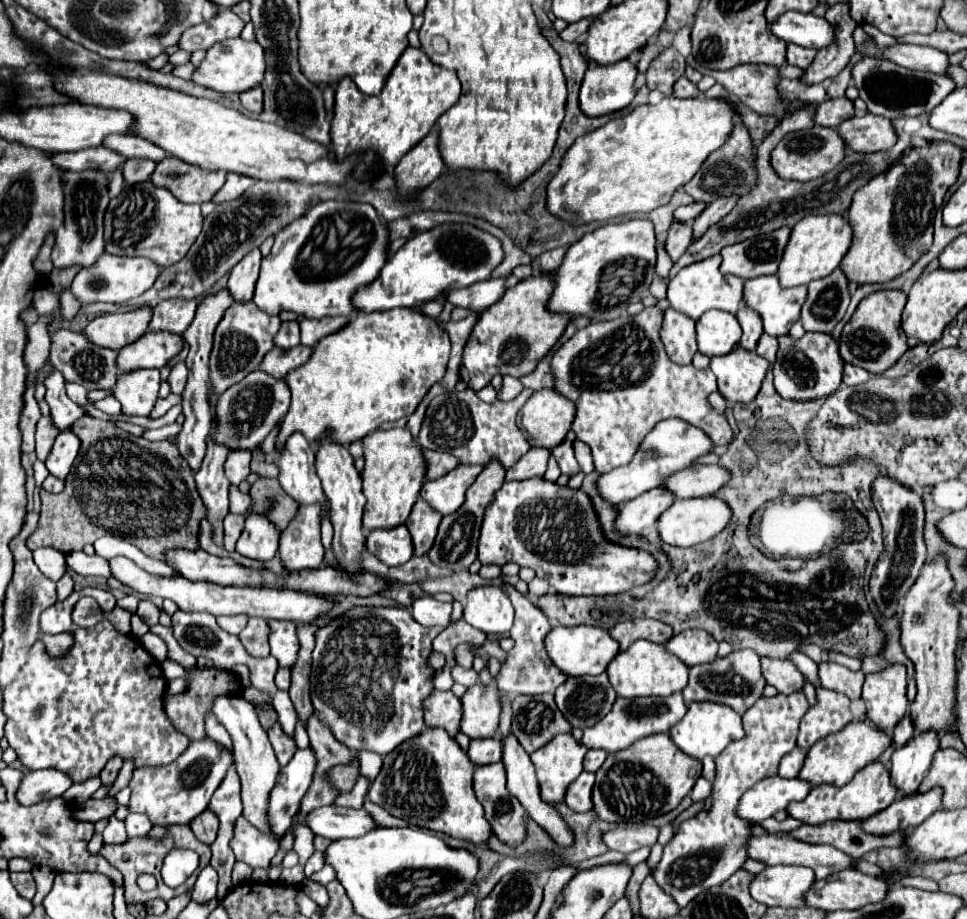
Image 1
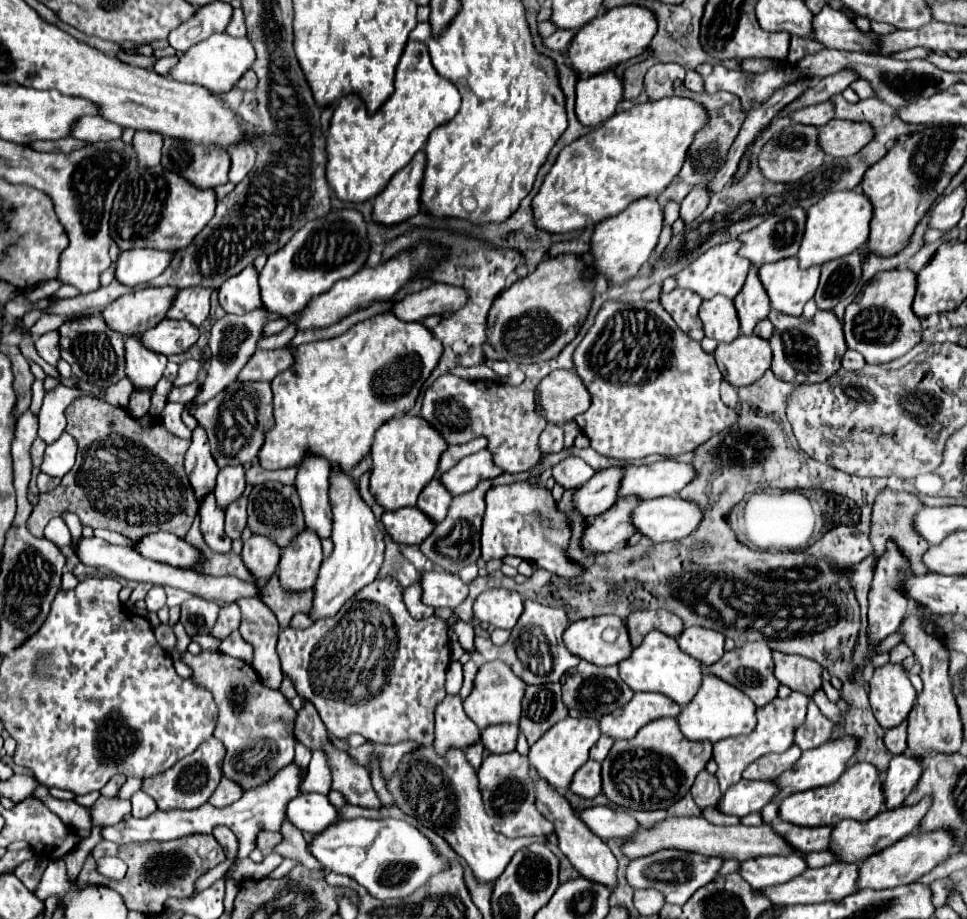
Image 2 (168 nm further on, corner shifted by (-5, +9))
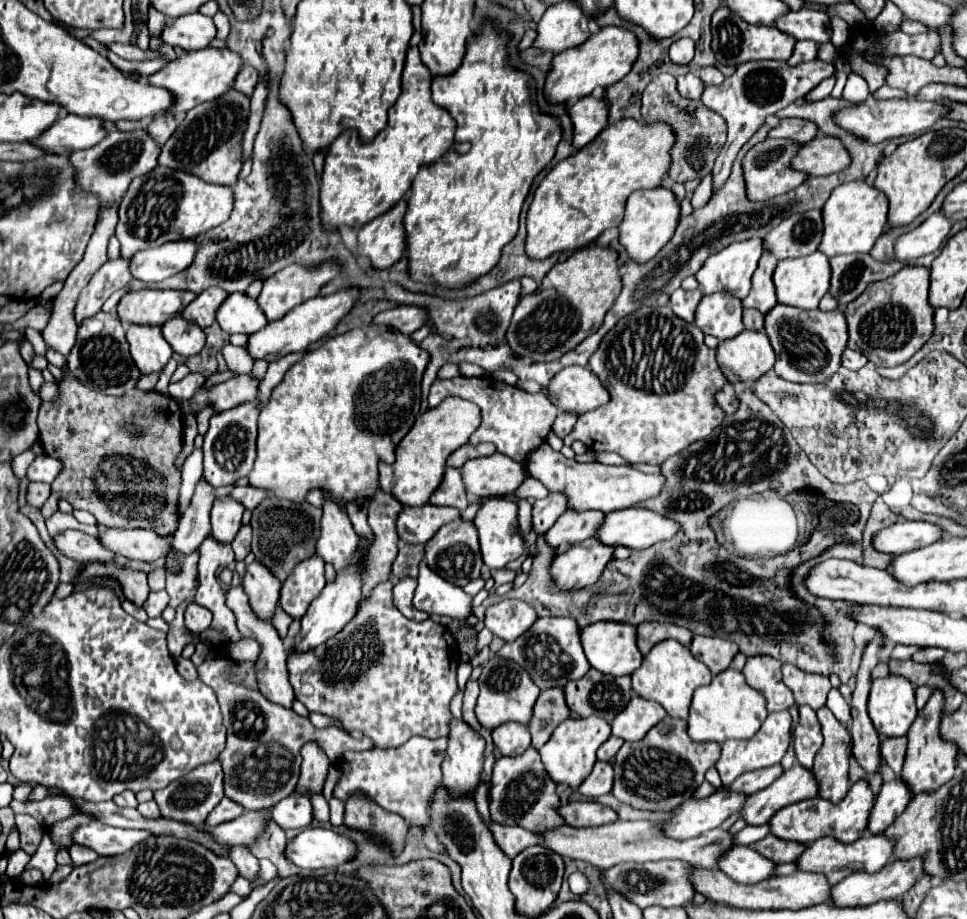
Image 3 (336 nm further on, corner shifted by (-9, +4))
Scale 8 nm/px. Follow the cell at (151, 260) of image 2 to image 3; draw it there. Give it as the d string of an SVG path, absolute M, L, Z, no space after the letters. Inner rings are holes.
M172 241L156 249L146 249L130 259L130 273L144 283L164 281L186 269L196 253L196 241Z

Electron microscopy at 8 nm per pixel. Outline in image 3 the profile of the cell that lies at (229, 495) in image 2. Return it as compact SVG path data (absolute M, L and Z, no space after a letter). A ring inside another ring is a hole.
M224 495L216 499L212 507L212 537L222 543L232 543L242 525L242 513L244 505L238 505L232 497Z

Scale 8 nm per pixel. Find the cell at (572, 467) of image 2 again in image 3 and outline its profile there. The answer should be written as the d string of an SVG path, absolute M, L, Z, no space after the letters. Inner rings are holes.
M550 493L546 499L540 499L534 503L534 511L532 511L532 521L534 521L534 529L538 533L548 531L556 519L566 511L568 501L564 501L564 493Z

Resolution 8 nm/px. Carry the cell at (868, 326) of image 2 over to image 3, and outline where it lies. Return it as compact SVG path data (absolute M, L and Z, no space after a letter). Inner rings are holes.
M908 265L900 269L896 275L876 281L876 285L868 285L868 289L846 307L846 321L848 321L848 347L866 355L868 361L876 367L896 367L900 363L906 363L932 335L934 331L934 309L928 305L928 285L930 285L930 273L924 267Z

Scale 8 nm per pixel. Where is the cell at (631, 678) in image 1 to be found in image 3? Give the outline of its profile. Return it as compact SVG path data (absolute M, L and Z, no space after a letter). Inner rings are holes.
M664 639L656 643L648 655L644 655L642 665L632 673L632 691L644 699L660 703L668 711L668 715L686 719L694 689L698 689L700 685L708 685L710 679L712 673L706 669L702 661L692 657L688 647L676 643L674 639Z

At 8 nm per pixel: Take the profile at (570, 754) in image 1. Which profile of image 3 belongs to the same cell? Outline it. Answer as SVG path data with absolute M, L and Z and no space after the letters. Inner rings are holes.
M582 717L582 719L566 719L562 721L548 743L538 751L544 763L546 773L552 777L554 783L564 783L576 789L592 771L596 763L598 747L610 737L610 725L602 717Z

